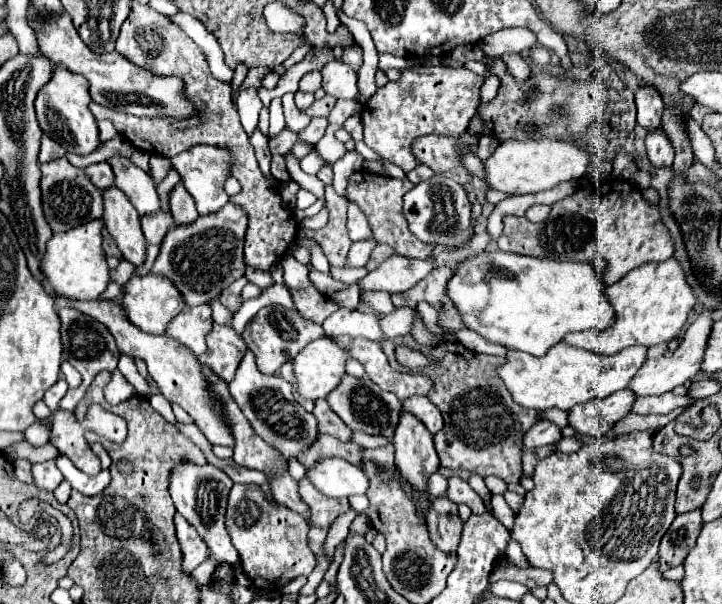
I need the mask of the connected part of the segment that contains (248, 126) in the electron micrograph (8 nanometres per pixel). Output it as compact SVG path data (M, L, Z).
M244 90L238 98L236 98L236 108L238 108L238 114L240 114L240 122L246 130L248 136L252 136L254 128L256 128L256 122L258 122L258 114L262 110L262 102L256 94L256 90Z

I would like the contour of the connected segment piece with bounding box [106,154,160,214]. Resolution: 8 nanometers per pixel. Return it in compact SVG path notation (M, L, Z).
M120 154L108 158L106 162L112 166L112 172L116 176L114 186L128 196L128 200L140 214L152 214L160 208L156 186L144 170L140 170L136 164Z

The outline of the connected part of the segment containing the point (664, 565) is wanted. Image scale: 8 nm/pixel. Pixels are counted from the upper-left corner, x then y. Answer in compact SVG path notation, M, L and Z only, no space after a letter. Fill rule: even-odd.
M690 510L684 514L678 514L664 534L660 542L660 570L666 572L678 564L684 562L688 552L694 548L696 538L700 536L702 530L702 510Z

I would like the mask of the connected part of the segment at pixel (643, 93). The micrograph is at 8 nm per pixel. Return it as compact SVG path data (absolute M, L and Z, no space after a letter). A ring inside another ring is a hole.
M640 86L634 92L636 98L636 110L638 110L638 124L646 130L654 130L660 126L660 118L664 112L664 102L660 92L654 86Z

